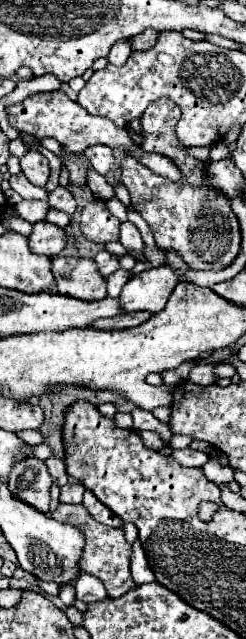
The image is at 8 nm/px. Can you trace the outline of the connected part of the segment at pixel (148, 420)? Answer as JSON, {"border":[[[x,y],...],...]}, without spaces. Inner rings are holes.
{"border":[[[134,408],[130,414],[132,414],[132,418],[134,418],[134,430],[152,430],[152,432],[156,432],[158,436],[170,436],[168,424],[156,420],[156,418],[152,416],[152,412],[146,412],[146,410],[142,410],[142,408]]]}

